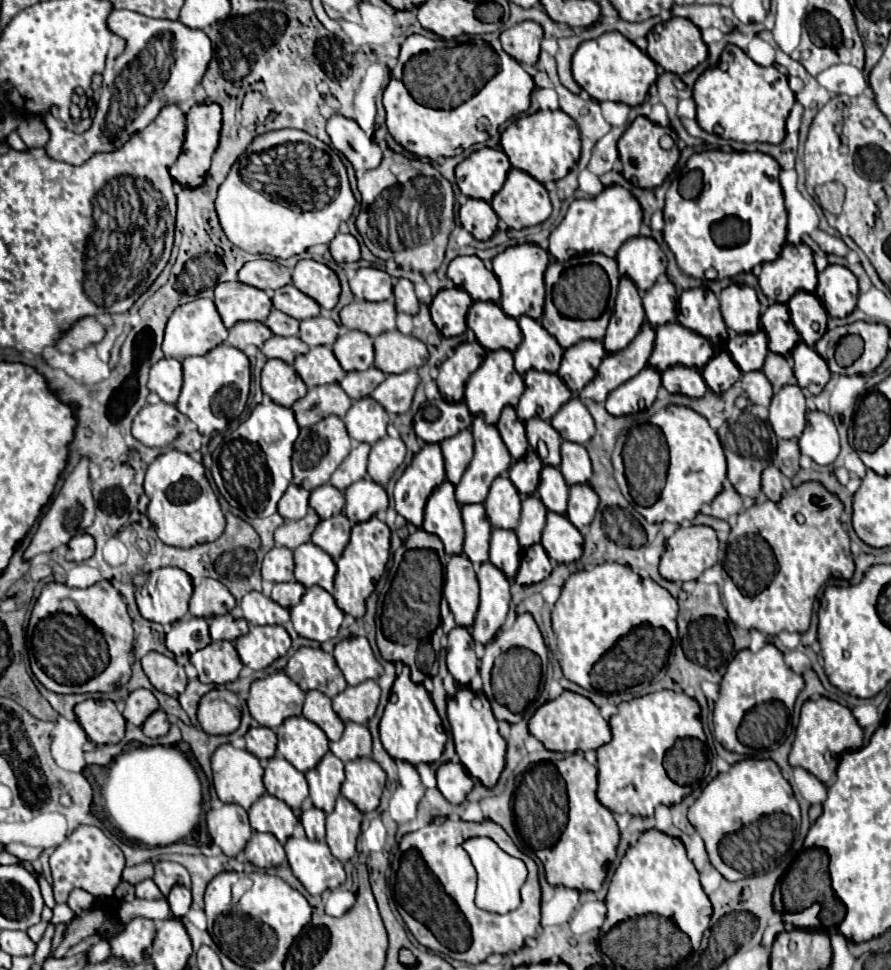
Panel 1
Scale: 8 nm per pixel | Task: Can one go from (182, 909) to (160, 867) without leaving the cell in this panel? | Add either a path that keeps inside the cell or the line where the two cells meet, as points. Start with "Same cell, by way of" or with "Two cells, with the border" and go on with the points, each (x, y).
Two cells, with the border (166, 895), (171, 891), (171, 888), (173, 888), (173, 886), (176, 885), (186, 886), (188, 889), (190, 889)

